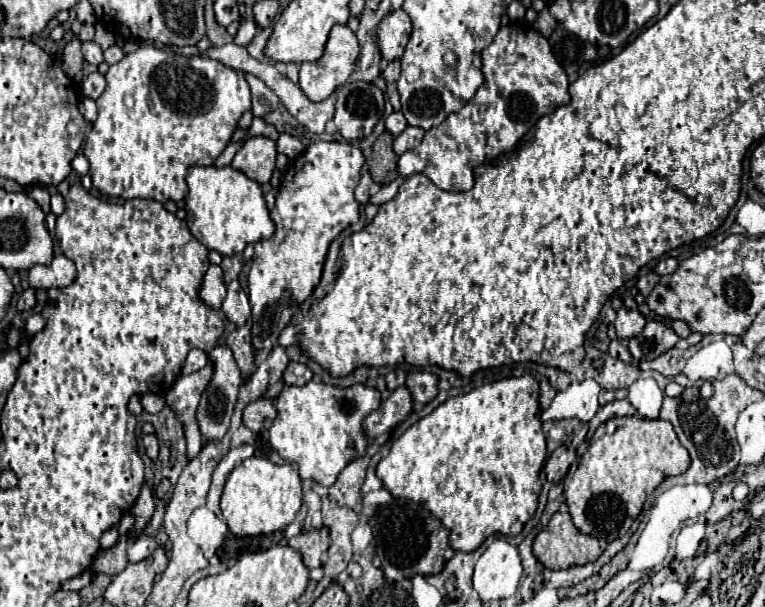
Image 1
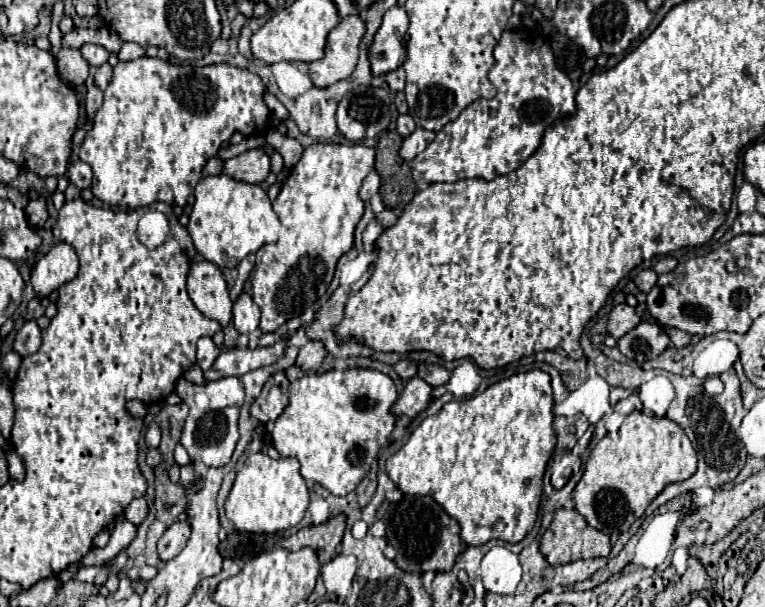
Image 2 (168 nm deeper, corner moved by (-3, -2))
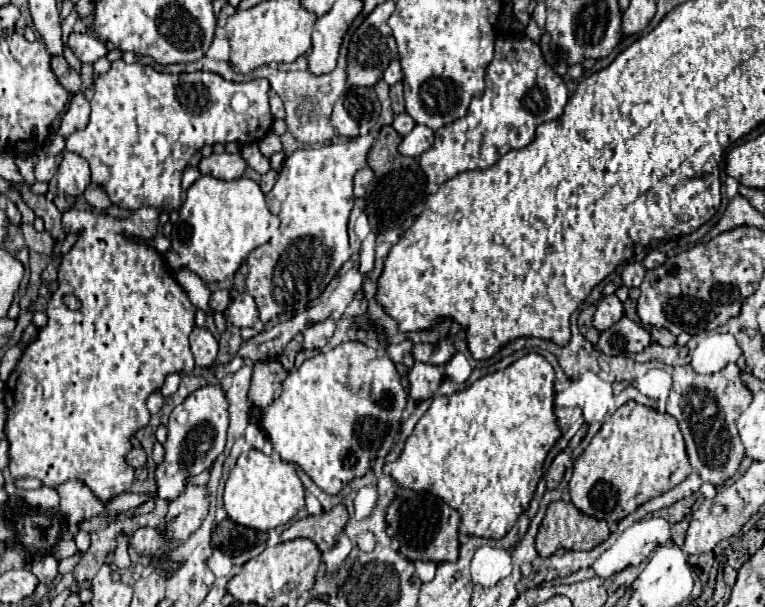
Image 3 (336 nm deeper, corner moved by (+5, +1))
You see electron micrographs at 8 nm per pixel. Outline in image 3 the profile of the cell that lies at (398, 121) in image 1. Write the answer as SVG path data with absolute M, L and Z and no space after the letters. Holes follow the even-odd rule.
M402 113L402 115L396 115L392 127L400 133L400 135L408 135L412 129L414 129L414 119L408 115L408 113Z

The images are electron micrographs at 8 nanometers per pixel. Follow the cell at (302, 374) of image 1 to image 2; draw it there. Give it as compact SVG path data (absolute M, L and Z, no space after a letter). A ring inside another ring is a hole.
M308 340L306 346L300 348L298 352L298 358L296 358L296 366L302 370L302 372L316 372L322 364L326 356L326 350L320 342L314 342L314 340Z

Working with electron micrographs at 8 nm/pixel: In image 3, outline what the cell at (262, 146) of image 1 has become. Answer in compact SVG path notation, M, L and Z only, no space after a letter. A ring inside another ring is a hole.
M212 153L210 157L204 157L198 165L200 173L204 175L212 175L216 179L224 179L224 181L232 181L232 179L238 179L244 175L244 169L246 169L246 161L242 159L240 153L222 153L222 155L216 155Z

